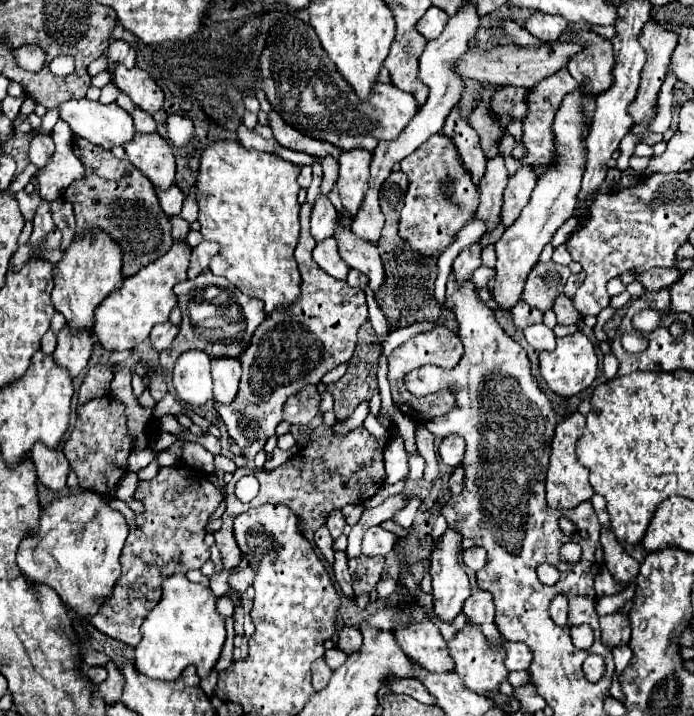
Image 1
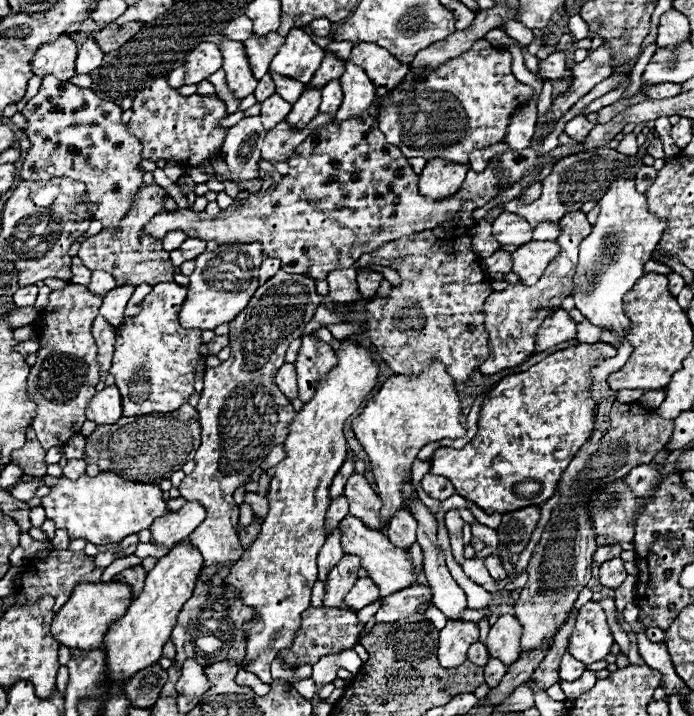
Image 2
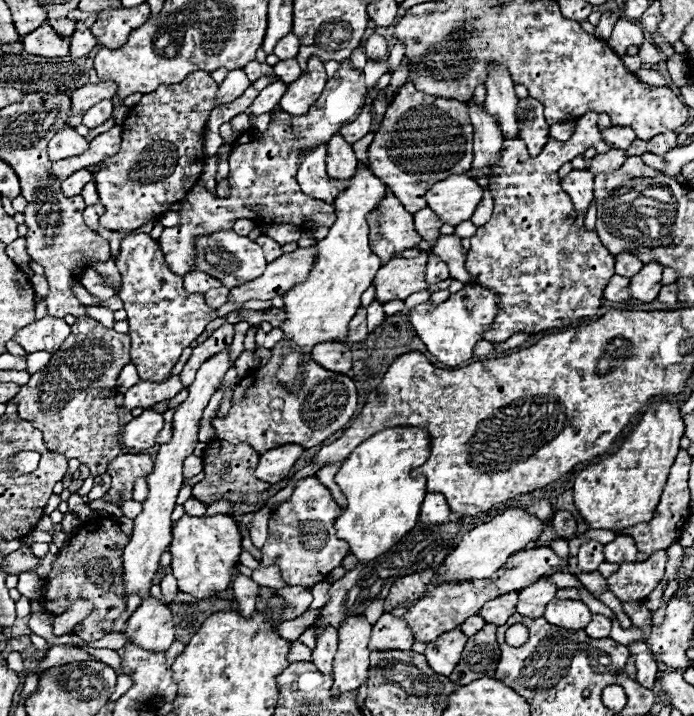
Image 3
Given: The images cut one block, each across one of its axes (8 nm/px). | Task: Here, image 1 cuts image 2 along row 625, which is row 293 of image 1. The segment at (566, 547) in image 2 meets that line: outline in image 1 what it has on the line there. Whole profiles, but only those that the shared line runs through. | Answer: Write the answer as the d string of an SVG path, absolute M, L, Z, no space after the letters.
M554 262L536 264L528 274L522 300L540 312L552 310L554 298L564 292L568 276L570 276L568 266L560 266Z

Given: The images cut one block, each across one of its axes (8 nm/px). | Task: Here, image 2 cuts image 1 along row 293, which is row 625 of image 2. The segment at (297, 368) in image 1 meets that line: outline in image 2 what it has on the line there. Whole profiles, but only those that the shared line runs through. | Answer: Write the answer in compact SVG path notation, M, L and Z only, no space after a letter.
M308 608L302 614L302 626L294 638L292 648L282 650L282 660L296 668L300 664L314 664L322 654L330 654L334 650L348 650L354 648L358 642L358 634L364 628L364 624L356 618L356 610L330 610L330 608Z

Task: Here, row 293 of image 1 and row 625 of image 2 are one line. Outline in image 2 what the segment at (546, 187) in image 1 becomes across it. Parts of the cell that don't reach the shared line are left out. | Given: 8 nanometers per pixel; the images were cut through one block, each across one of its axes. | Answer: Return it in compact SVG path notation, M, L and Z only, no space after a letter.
M504 614L490 628L486 648L488 648L490 656L502 658L502 662L506 662L506 666L510 666L518 660L520 636L522 636L522 624L512 614Z

